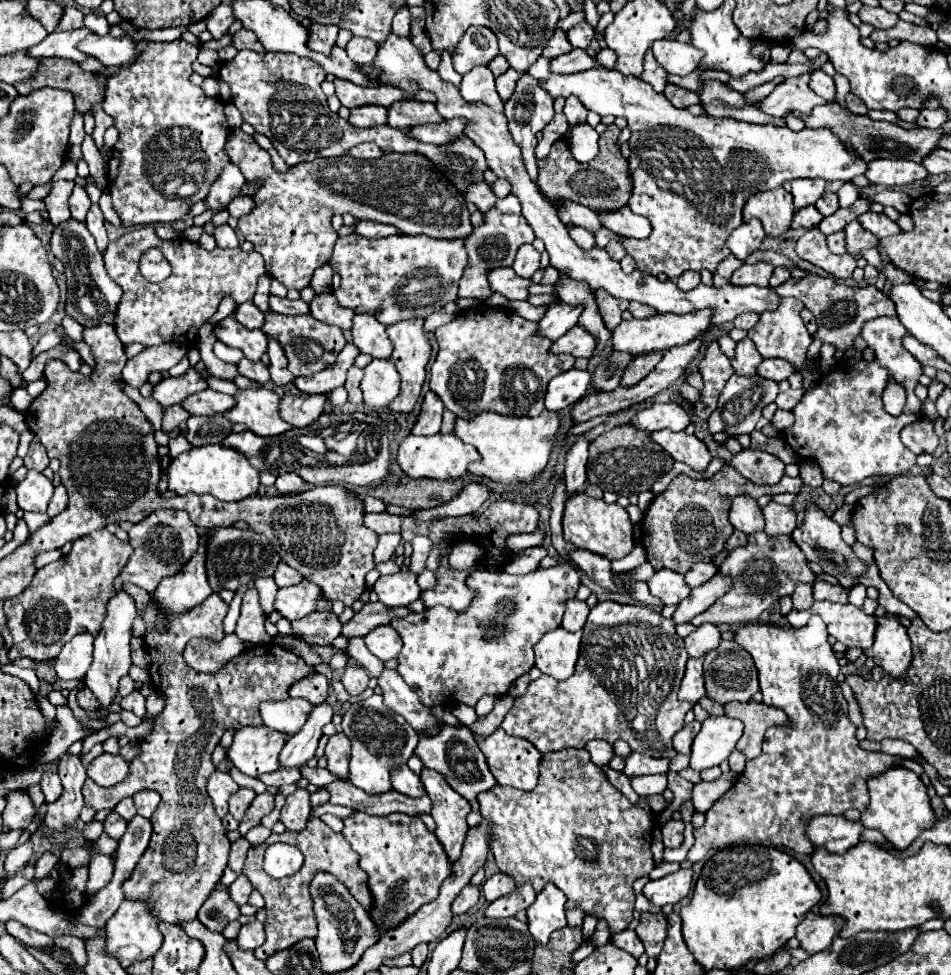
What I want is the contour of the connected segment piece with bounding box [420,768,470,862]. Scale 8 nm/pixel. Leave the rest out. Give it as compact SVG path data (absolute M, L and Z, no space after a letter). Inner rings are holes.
M422 768L420 772L426 794L432 800L432 818L436 820L436 836L442 842L450 862L460 858L460 850L468 832L466 816L470 812L470 804L460 798L446 782L444 776L436 774L436 770Z

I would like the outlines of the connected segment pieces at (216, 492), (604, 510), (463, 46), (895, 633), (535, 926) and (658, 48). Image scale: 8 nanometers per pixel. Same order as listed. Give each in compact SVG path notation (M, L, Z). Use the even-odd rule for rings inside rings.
M206 444L182 452L168 466L168 490L176 492L178 496L194 492L194 494L210 494L222 502L236 502L254 496L258 492L258 486L260 486L258 470L248 462L248 458L244 458L240 450L226 448L222 444Z
M584 492L566 498L562 528L564 528L564 540L572 542L576 548L592 550L594 554L600 554L608 560L620 560L634 548L632 522L628 518L626 508L622 508L616 502L606 504L602 498L590 498Z
M470 26L460 38L456 52L452 54L452 62L458 74L466 74L474 66L490 64L494 56L498 56L498 42L494 32L484 26Z
M892 616L876 618L874 646L864 650L864 654L892 676L904 674L912 662L912 644L900 620Z
M546 884L544 890L536 896L534 904L526 910L530 934L534 936L536 942L546 944L554 930L566 926L564 910L566 910L564 892L554 884Z
M656 40L652 44L654 58L668 74L688 76L692 70L698 68L704 52L694 48L692 44L682 44L678 40Z

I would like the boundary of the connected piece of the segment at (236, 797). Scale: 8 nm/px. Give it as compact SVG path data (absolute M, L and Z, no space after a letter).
M238 788L238 792L234 792L230 796L230 814L240 822L246 816L246 810L250 806L250 802L254 800L256 792L250 788Z

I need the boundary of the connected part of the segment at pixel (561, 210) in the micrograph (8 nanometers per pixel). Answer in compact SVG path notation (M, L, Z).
M564 202L562 206L556 208L556 212L558 212L562 222L574 222L576 226L582 226L590 232L598 232L602 228L598 216L586 206L580 206L580 204L574 204L574 202Z

